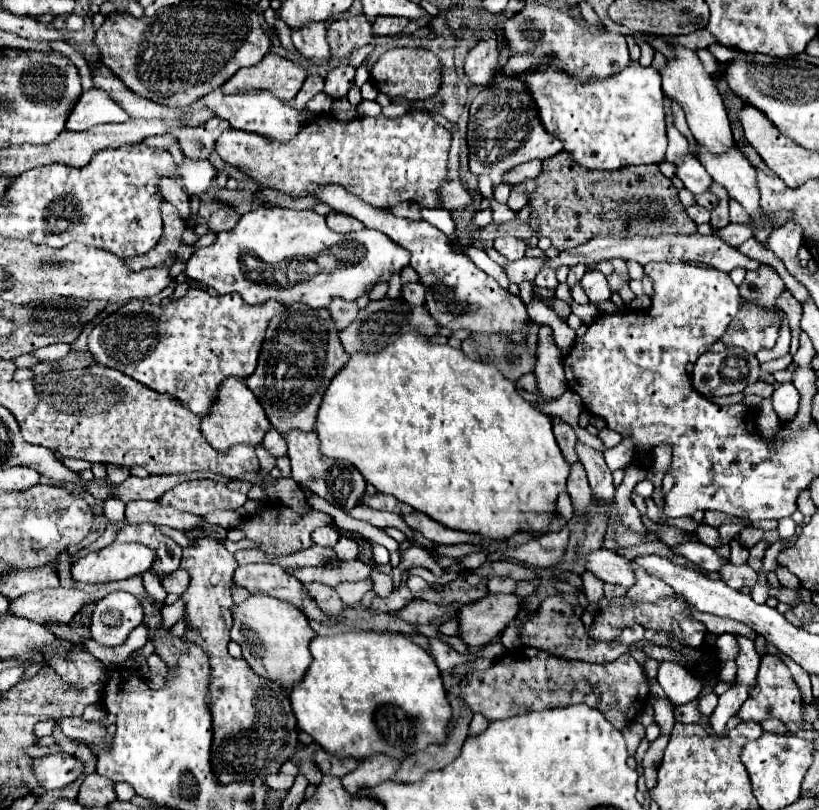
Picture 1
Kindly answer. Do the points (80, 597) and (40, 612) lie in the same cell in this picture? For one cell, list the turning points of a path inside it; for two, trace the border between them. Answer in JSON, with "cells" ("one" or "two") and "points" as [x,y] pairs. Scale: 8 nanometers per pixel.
{"cells":"one","points":[[60,606]]}

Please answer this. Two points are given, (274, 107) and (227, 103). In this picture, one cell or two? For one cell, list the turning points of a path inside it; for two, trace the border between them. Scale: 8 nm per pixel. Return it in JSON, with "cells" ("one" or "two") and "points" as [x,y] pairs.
{"cells":"one","points":[[250,103]]}

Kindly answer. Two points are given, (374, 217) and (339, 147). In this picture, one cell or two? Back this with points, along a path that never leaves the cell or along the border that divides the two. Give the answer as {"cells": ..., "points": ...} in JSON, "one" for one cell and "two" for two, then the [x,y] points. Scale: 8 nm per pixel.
{"cells":"two","points":[[315,187],[320,187],[324,184],[339,184],[341,187],[346,188],[348,192],[359,196],[359,199],[369,202],[372,206],[391,209]]}

